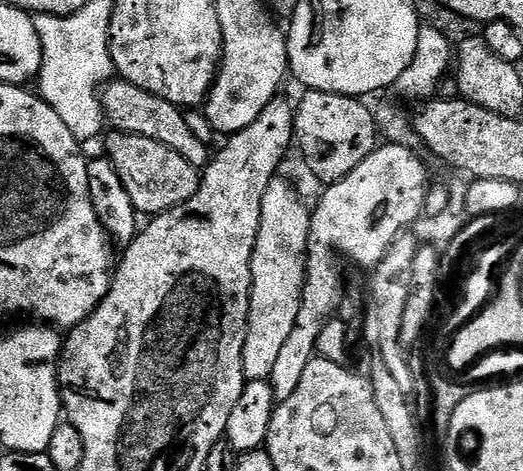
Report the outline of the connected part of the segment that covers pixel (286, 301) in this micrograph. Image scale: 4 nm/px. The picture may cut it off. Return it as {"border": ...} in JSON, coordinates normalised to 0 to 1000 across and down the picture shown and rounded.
{"border":[[[526,376],[505,410],[493,510],[482,537],[478,692],[467,724],[467,792],[472,807],[514,807],[543,724],[566,690],[577,616],[585,603],[585,550],[593,505],[595,450],[570,425],[562,397],[541,376]]]}

